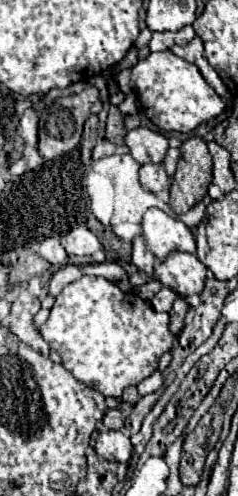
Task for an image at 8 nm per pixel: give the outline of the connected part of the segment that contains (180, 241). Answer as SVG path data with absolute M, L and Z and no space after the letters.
M156 207L144 213L142 231L148 249L160 261L164 261L174 251L196 251L194 233L180 219L174 219Z

